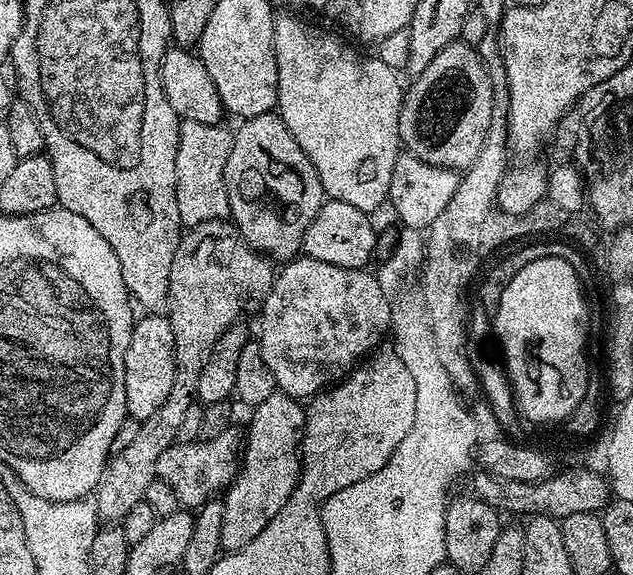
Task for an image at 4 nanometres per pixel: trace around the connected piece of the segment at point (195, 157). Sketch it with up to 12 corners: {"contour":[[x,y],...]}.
{"contour":[[182,122],[176,204],[183,227],[230,218],[224,164],[234,135]]}

